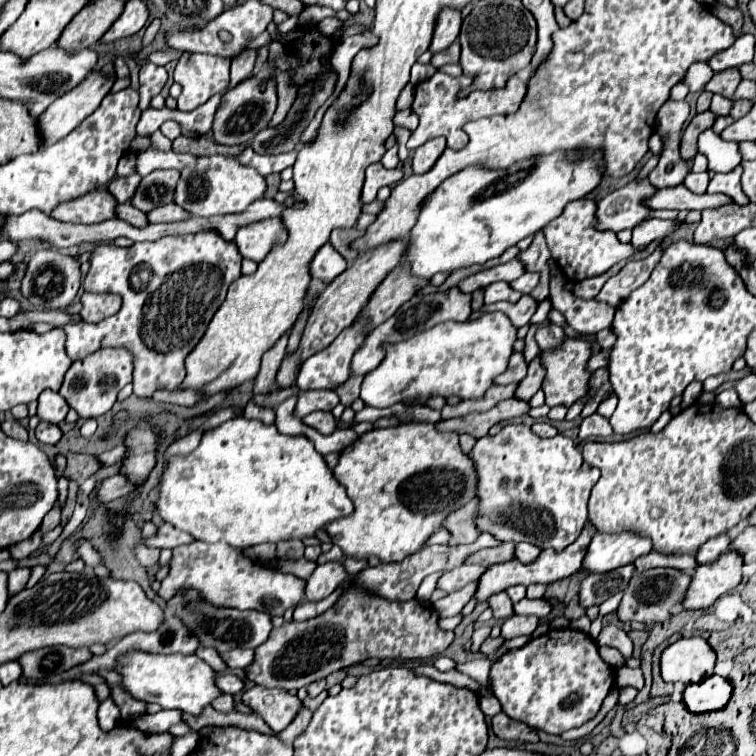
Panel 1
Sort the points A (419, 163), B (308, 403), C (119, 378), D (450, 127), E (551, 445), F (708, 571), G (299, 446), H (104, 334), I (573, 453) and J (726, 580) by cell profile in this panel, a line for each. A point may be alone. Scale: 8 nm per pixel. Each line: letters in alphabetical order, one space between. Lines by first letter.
A
B
C
D
E I
F J
G
H

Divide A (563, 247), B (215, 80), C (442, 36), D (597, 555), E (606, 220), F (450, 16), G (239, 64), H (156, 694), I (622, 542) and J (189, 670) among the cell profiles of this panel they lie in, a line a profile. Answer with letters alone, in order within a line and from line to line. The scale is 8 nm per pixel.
A
B
C F
D I
E
G
H J

